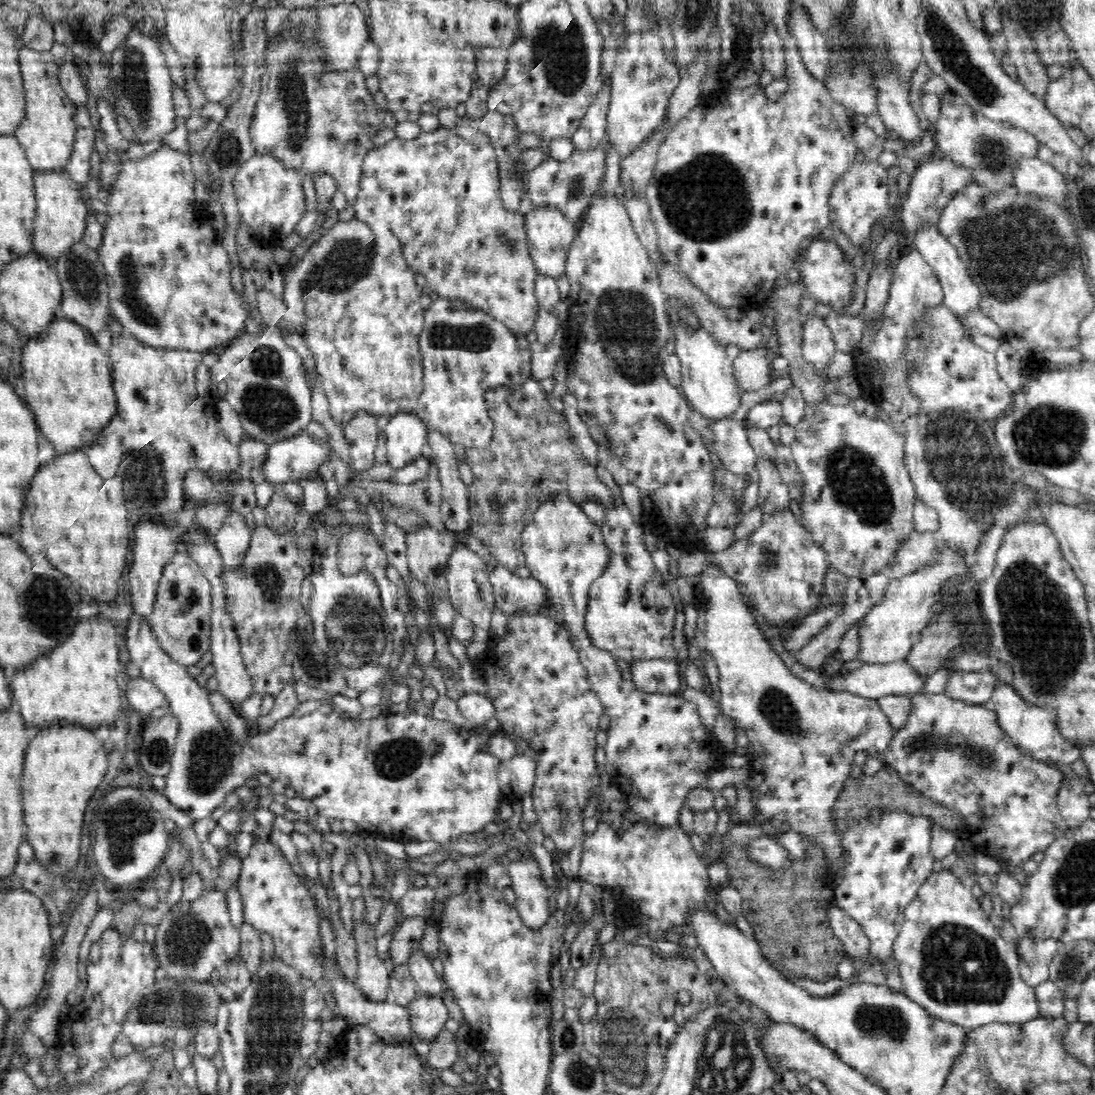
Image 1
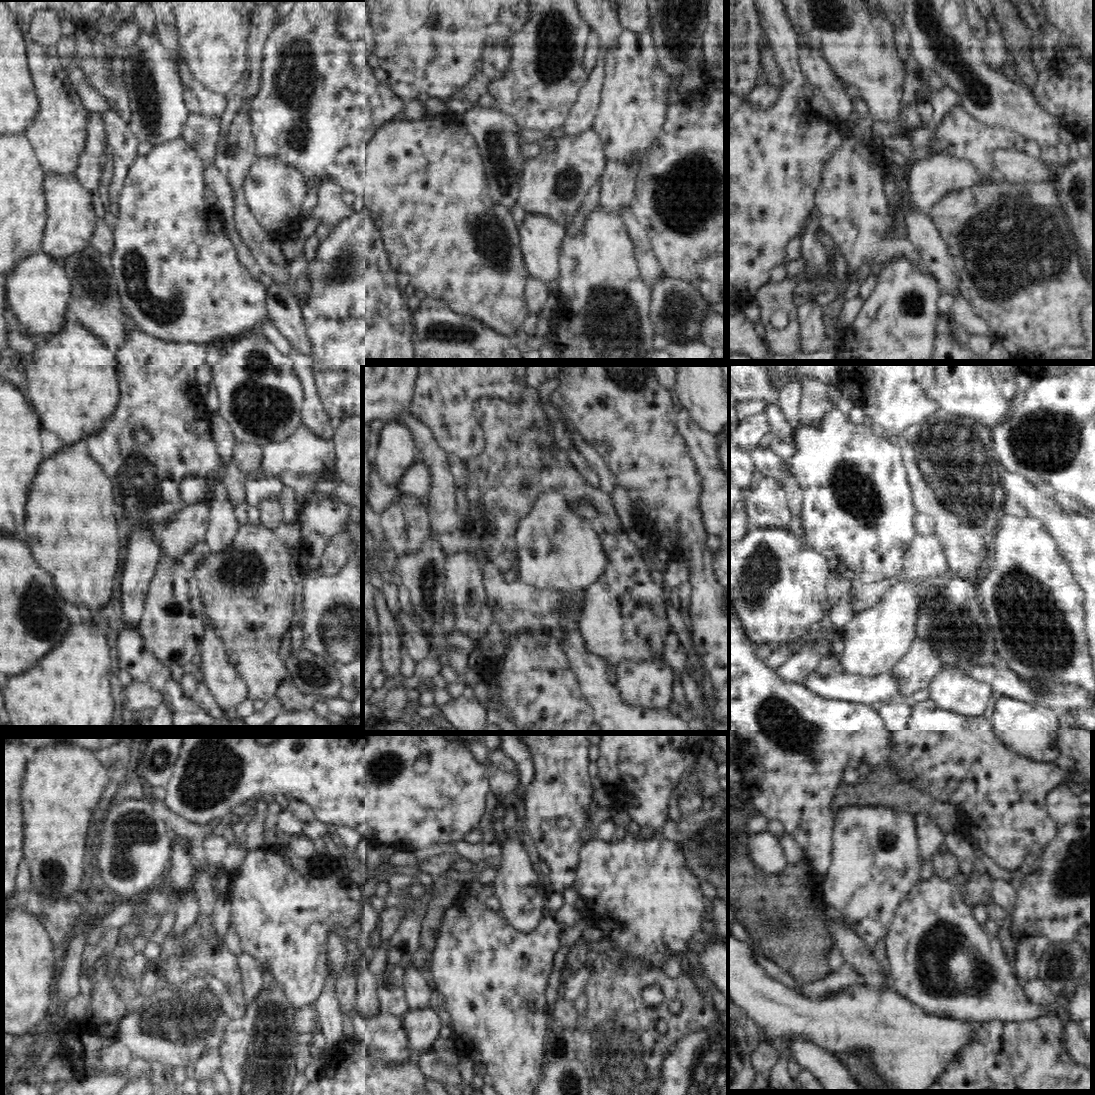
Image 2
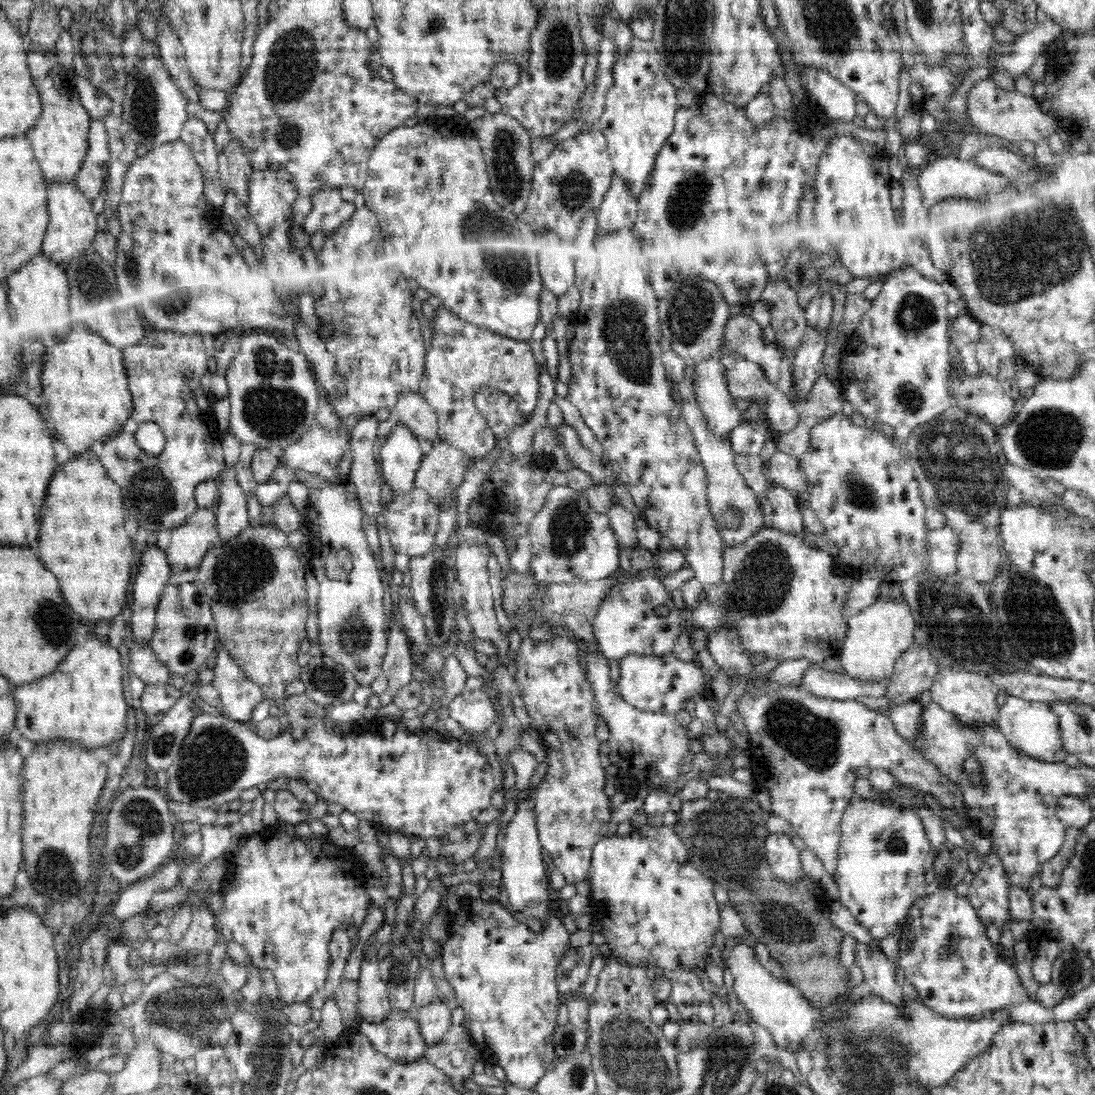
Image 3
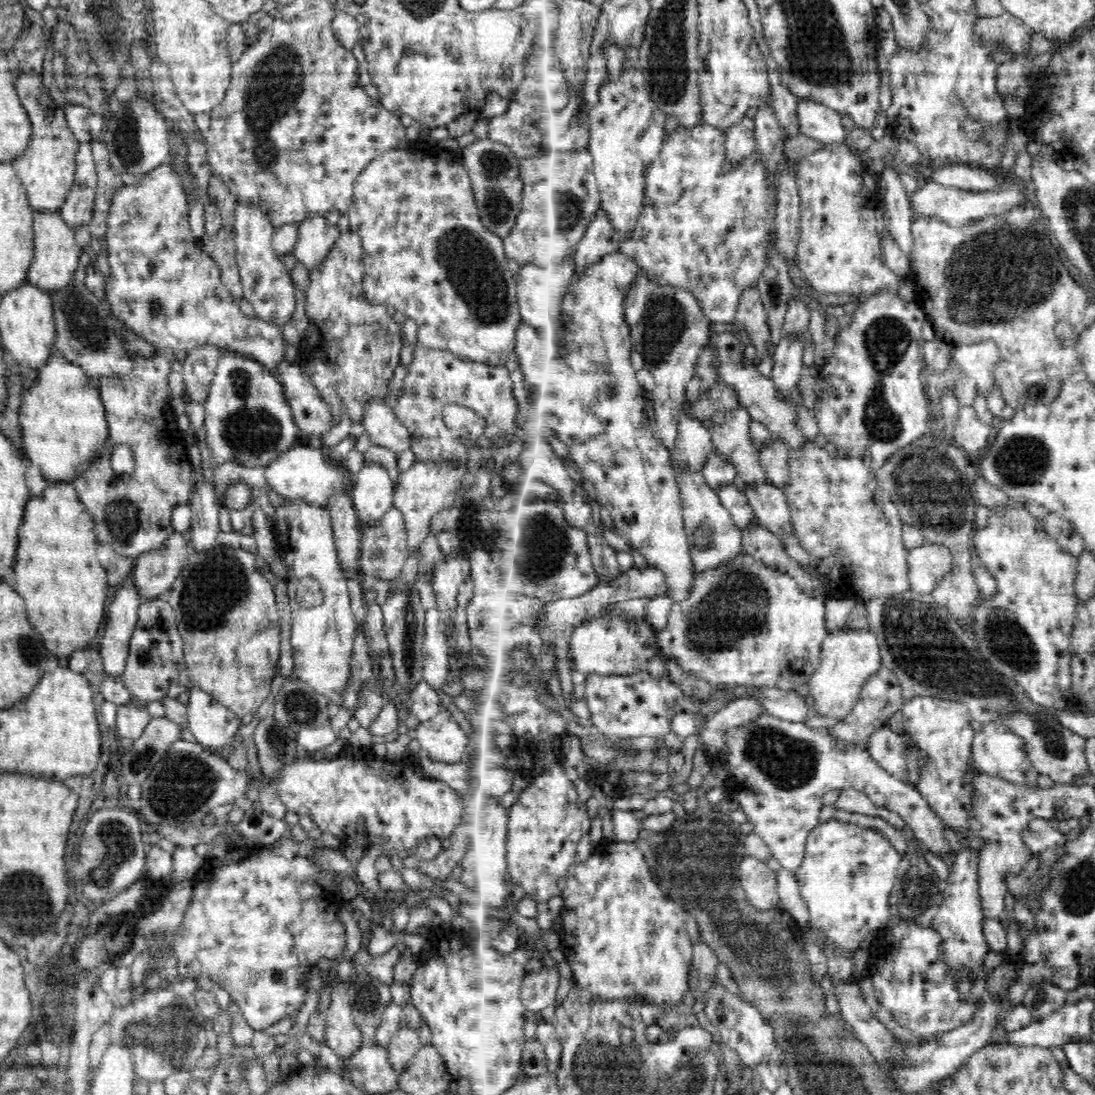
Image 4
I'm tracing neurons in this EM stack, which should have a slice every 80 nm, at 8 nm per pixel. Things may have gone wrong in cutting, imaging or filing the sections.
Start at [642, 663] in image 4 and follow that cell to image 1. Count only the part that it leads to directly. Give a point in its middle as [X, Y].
[630, 613]

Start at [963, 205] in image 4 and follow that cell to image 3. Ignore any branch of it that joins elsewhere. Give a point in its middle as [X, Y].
[944, 177]

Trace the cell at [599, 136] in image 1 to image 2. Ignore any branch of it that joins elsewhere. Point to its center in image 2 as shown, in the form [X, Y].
[582, 118]

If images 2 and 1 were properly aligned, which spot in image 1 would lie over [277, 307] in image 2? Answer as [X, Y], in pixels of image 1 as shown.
[272, 312]

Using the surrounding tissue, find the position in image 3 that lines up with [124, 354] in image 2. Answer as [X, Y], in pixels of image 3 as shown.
[129, 353]

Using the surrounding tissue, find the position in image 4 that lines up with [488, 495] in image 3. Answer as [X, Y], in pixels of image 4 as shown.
[460, 522]

